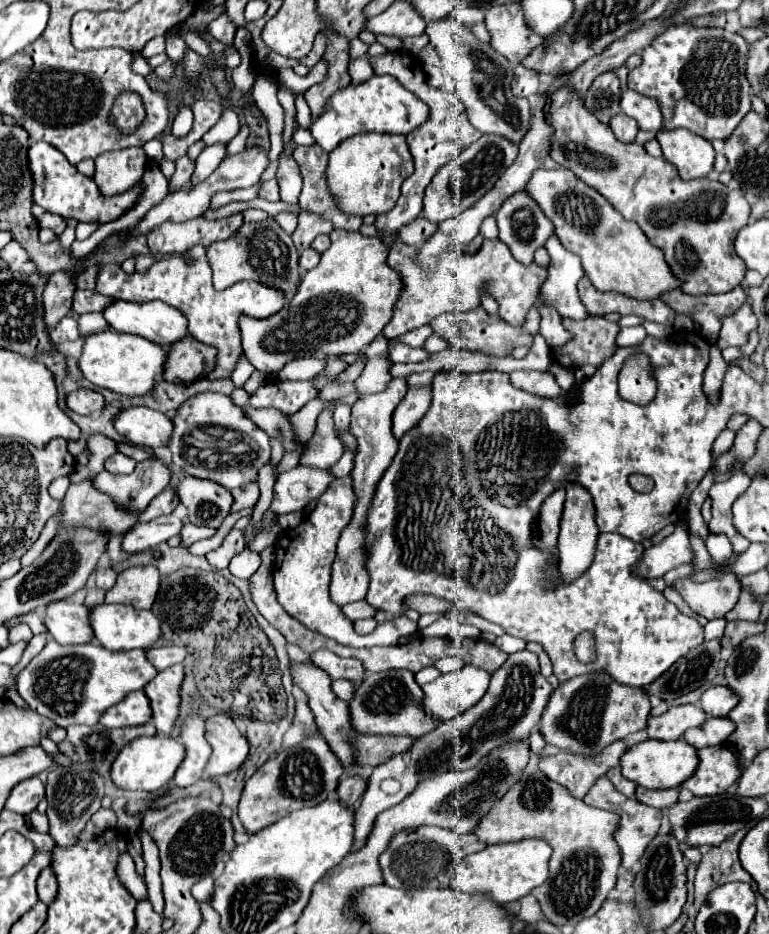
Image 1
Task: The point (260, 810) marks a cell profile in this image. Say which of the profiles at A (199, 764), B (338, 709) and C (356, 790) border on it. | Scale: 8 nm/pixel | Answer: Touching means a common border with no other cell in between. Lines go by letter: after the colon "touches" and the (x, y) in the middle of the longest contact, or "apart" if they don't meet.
A: apart
B: touches (333, 752)
C: touches (338, 782)

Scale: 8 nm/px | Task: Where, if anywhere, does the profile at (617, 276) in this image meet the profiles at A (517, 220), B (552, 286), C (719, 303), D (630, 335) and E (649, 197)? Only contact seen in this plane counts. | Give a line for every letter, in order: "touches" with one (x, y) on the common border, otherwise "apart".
A: touches (541, 209)
B: touches (572, 252)
C: touches (669, 291)
D: apart
E: touches (628, 220)

